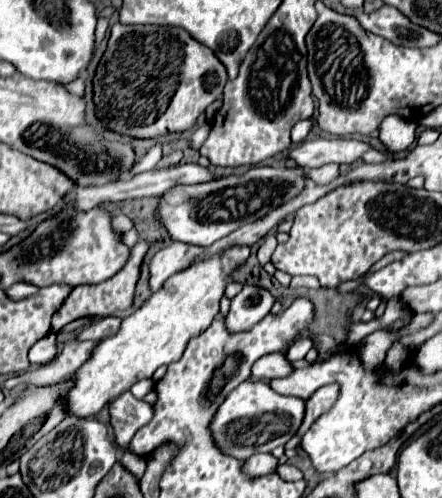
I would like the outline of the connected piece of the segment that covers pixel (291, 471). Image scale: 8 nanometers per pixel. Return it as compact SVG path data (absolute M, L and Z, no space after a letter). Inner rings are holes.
M289 462L279 464L279 466L277 466L277 474L279 474L281 478L285 478L285 480L301 480L301 478L303 478L303 472L301 472L297 466L289 464Z

